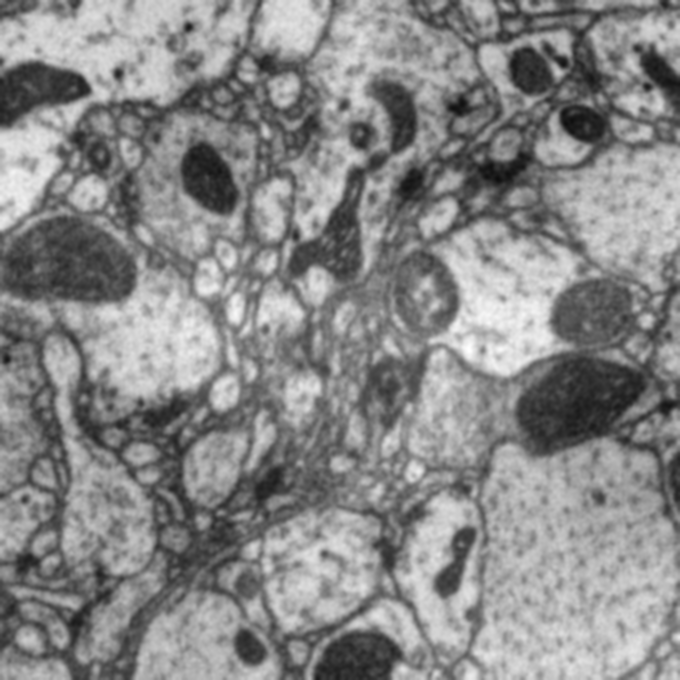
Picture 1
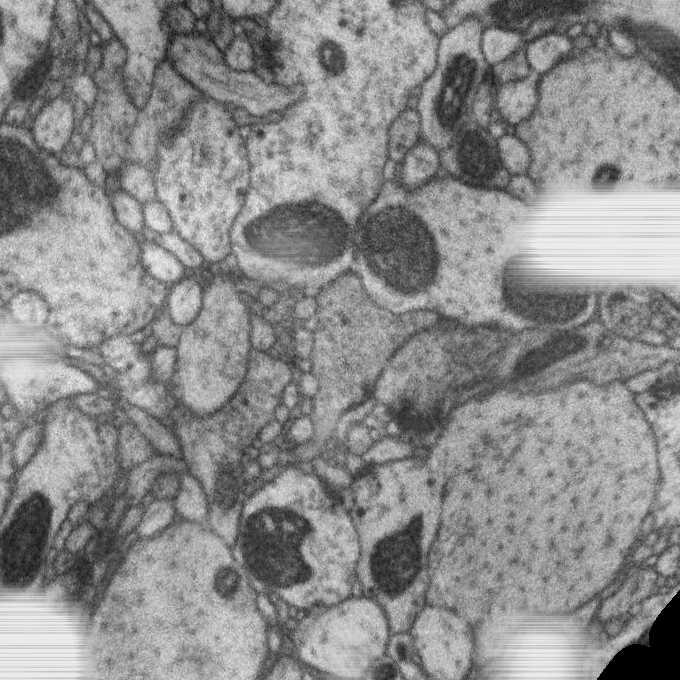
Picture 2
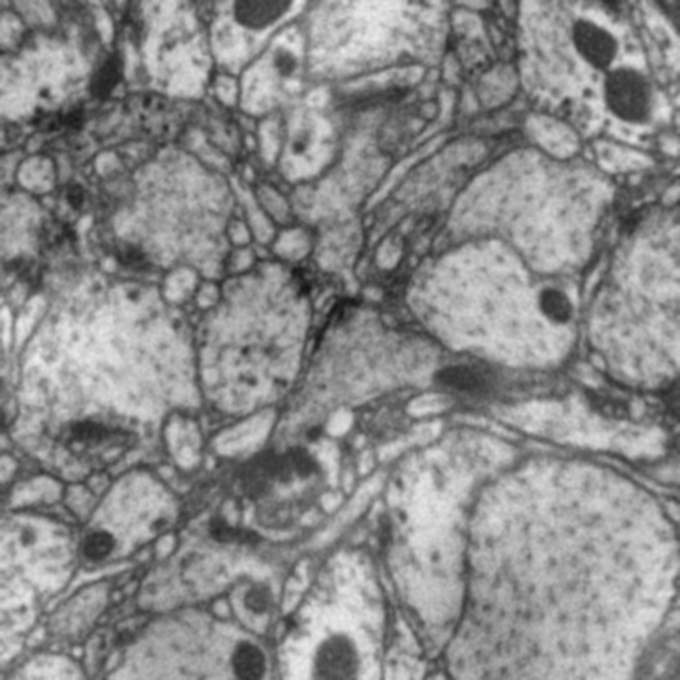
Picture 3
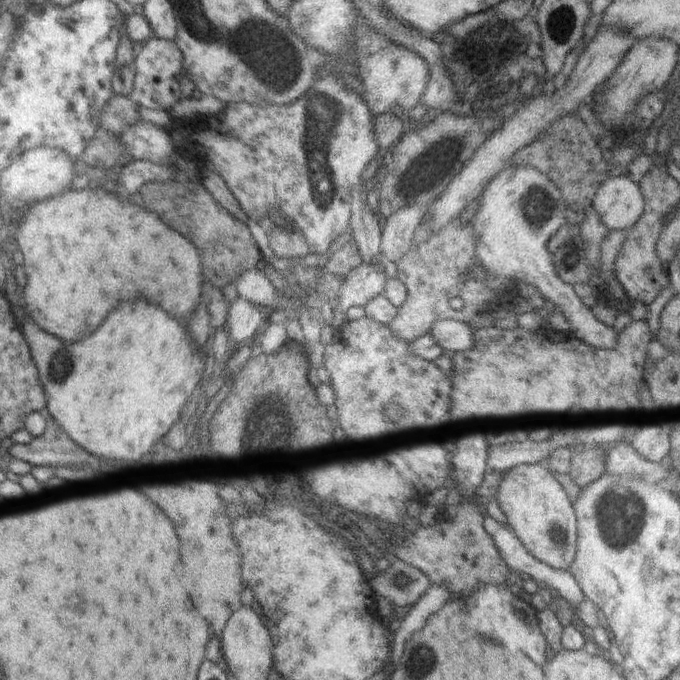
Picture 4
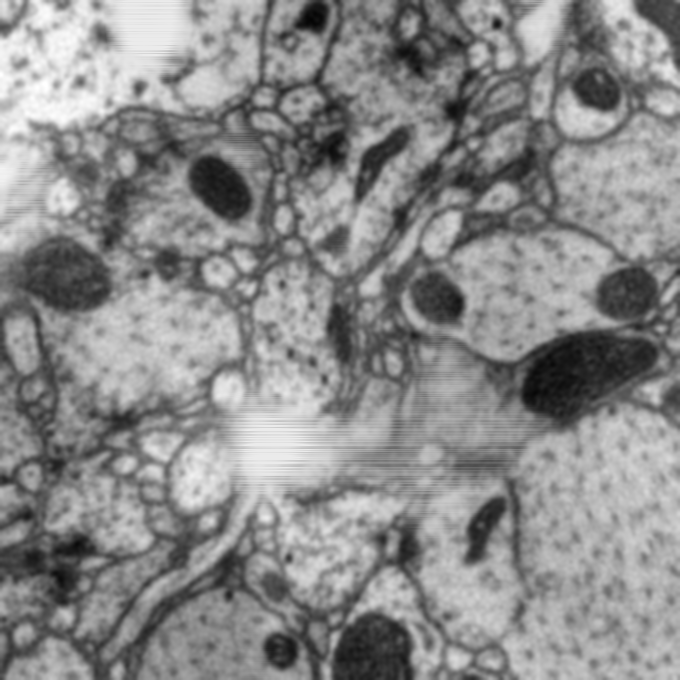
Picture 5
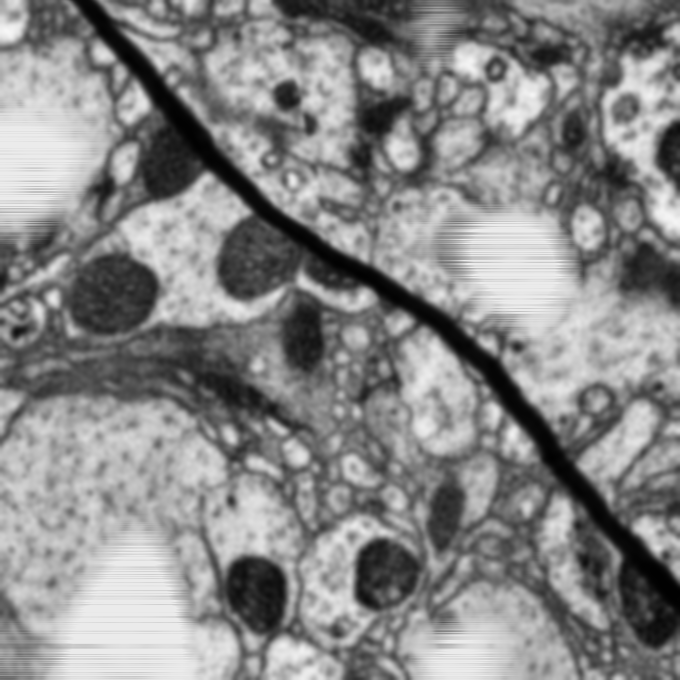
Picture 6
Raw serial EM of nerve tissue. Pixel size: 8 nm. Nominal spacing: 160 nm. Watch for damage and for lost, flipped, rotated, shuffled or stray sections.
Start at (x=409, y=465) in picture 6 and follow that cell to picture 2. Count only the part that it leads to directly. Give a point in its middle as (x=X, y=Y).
(x=213, y=447)

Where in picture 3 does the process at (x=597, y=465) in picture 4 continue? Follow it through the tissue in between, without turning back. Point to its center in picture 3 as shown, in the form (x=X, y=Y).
(x=78, y=499)

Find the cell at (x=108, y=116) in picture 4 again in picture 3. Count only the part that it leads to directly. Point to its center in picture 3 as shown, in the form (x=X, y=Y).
(x=500, y=85)

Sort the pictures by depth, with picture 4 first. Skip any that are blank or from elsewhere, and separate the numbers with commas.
4, 3, 5, 1, 2, 6

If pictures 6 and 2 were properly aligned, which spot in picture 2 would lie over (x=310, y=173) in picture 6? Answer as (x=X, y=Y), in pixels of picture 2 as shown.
(x=304, y=120)

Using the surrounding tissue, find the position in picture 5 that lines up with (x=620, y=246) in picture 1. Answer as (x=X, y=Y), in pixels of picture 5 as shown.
(x=640, y=229)

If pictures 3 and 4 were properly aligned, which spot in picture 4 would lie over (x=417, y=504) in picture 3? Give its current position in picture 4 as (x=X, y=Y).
(x=210, y=503)

